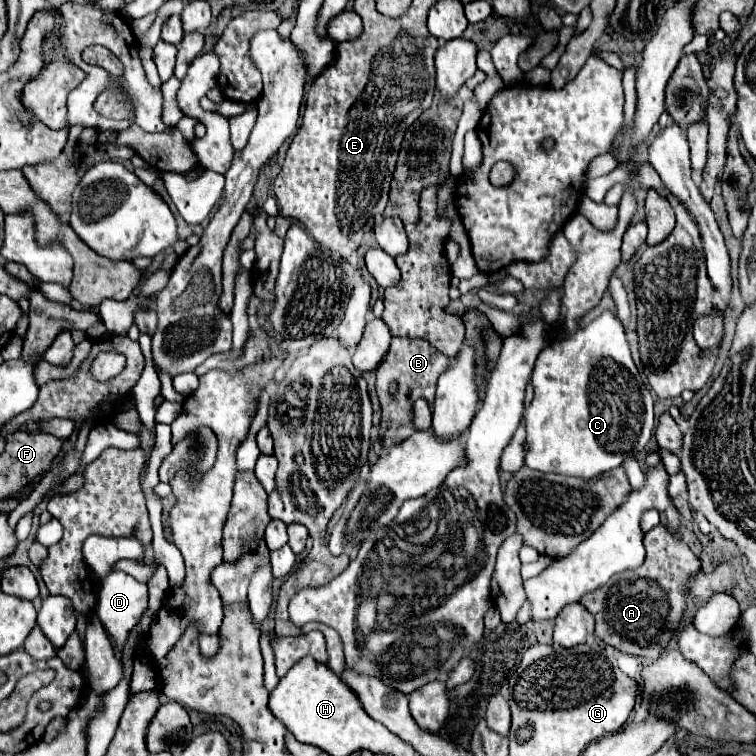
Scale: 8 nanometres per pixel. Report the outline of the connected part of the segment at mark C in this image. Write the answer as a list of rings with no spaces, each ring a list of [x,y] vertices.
[[[604,311],[588,327],[578,329],[574,335],[570,335],[564,341],[548,345],[536,361],[536,367],[532,371],[532,385],[534,385],[534,397],[532,397],[530,407],[526,409],[526,465],[530,469],[544,471],[544,473],[552,471],[552,473],[560,473],[560,475],[576,475],[576,477],[592,479],[592,477],[598,477],[600,473],[616,469],[618,465],[622,465],[622,461],[626,457],[638,455],[652,437],[652,431],[654,431],[654,401],[652,401],[652,395],[648,393],[648,389],[644,387],[644,383],[640,379],[640,373],[638,373],[638,369],[636,369],[636,365],[630,357],[624,325],[618,319],[616,311]]]

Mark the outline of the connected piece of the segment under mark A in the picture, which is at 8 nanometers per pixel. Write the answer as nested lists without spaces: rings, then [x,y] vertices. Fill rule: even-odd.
[[[658,525],[644,535],[644,547],[646,561],[638,569],[614,575],[610,583],[598,591],[586,593],[580,603],[594,615],[596,635],[604,643],[620,649],[622,653],[654,661],[668,647],[674,631],[678,631],[684,619],[686,595],[682,595],[682,591],[686,579],[694,571],[700,571],[700,559],[664,525]]]

